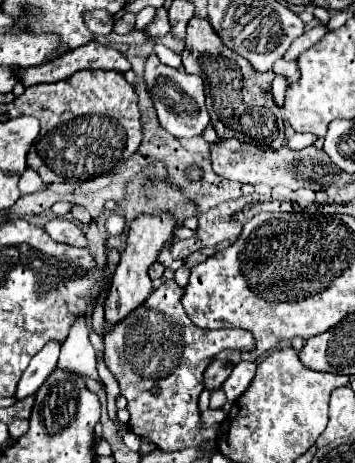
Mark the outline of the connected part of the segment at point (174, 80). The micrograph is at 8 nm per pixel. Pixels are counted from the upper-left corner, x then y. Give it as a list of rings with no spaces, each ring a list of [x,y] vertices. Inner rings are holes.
[[[150,54],[146,60],[146,72],[144,80],[152,92],[156,114],[160,120],[160,126],[176,136],[176,138],[192,138],[192,136],[202,136],[206,126],[210,124],[208,110],[204,106],[204,82],[202,78],[196,78],[192,74],[186,74],[182,70],[170,68],[160,64],[156,54]]]

